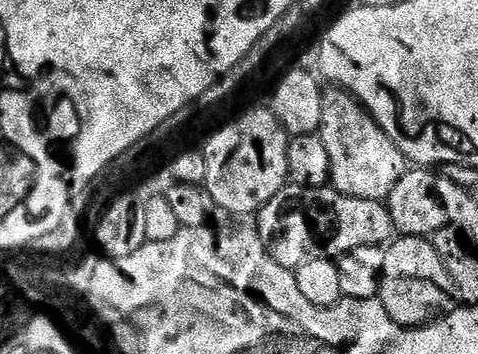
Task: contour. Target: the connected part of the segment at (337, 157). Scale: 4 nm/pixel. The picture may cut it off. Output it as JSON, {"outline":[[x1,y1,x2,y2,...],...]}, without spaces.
{"outline":[[328,88,324,90,322,100,322,124,319,131,322,144,326,144,326,153,330,155,330,182,338,192,346,196,358,196,362,200,378,200,384,202,390,196,394,184,402,180,406,169,404,153,386,136,384,129,377,124,371,114,346,90]]}

